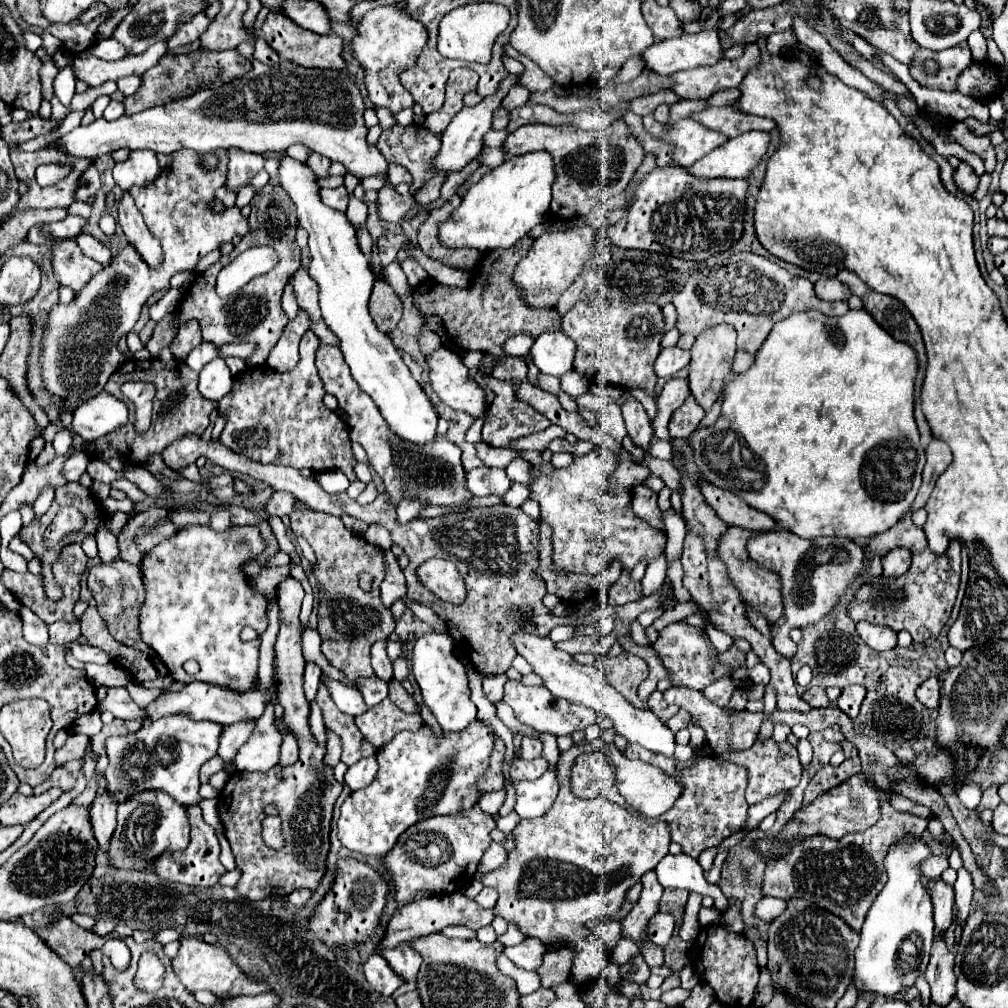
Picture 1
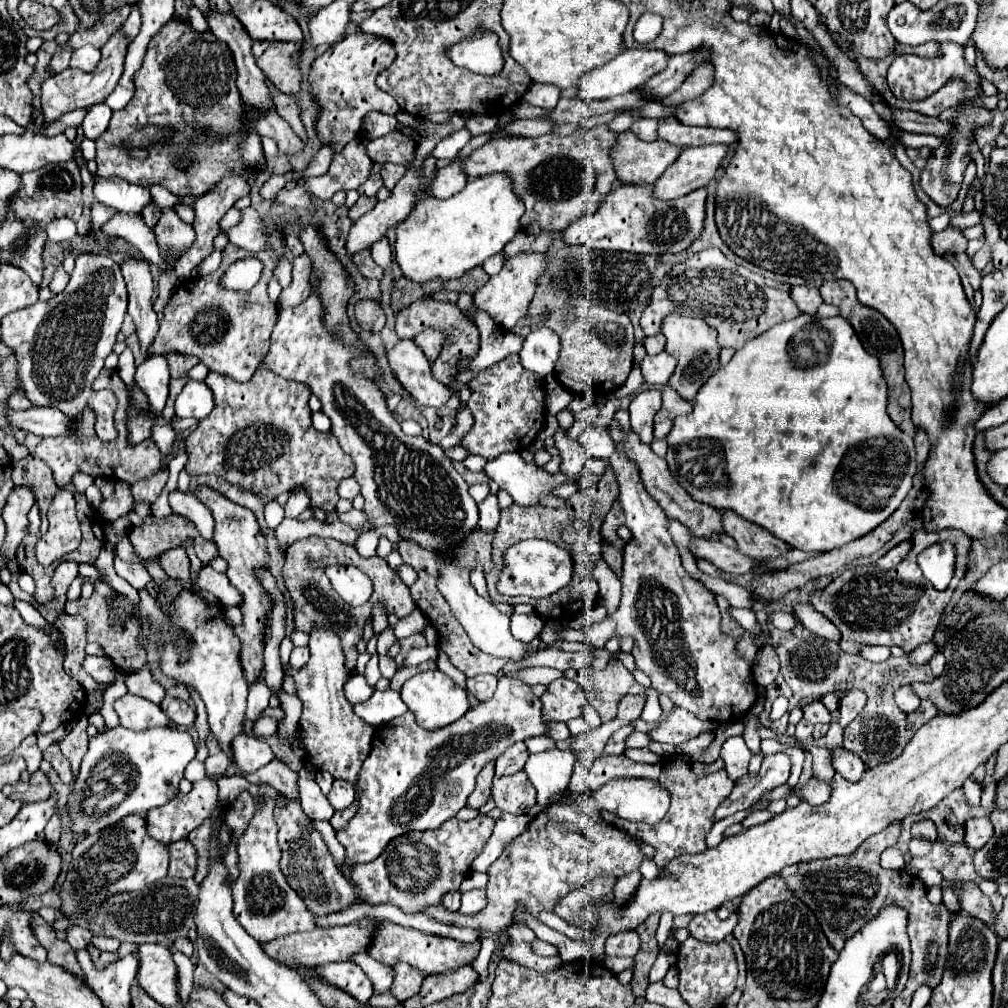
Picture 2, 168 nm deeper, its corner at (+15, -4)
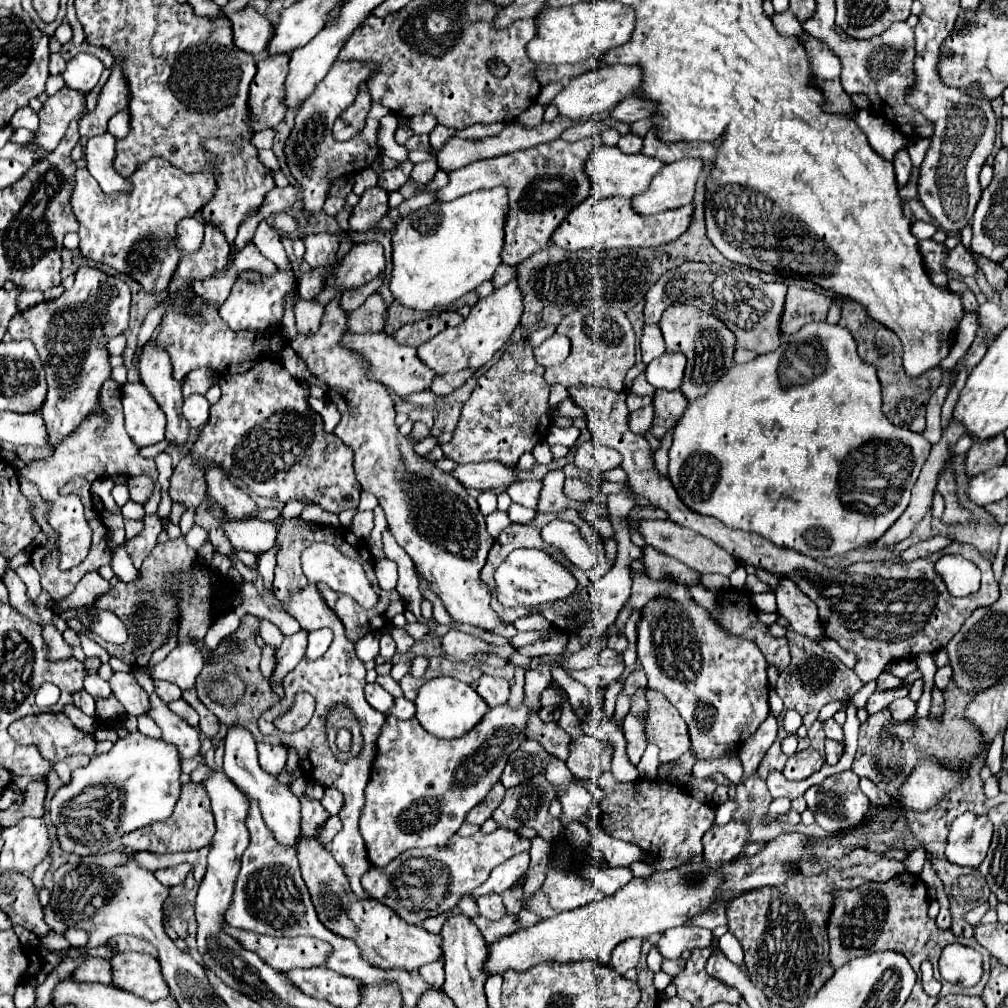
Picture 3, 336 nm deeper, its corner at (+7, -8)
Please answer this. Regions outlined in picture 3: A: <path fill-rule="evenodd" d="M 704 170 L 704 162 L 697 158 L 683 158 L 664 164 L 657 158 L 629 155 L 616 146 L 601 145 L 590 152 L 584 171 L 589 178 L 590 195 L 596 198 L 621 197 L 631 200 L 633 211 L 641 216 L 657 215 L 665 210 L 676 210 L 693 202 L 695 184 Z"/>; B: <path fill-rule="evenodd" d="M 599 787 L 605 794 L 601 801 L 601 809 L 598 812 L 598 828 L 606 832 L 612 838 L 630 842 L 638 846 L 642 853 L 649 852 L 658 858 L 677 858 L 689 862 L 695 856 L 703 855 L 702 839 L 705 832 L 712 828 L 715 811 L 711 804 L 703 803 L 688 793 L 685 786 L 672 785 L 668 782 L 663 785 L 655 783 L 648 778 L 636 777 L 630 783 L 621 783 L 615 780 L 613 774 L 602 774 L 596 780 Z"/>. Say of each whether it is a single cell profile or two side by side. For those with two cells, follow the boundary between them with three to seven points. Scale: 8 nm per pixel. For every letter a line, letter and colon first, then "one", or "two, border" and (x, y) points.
A: two, border (664, 164), (644, 190), (635, 194), (630, 199)
B: one

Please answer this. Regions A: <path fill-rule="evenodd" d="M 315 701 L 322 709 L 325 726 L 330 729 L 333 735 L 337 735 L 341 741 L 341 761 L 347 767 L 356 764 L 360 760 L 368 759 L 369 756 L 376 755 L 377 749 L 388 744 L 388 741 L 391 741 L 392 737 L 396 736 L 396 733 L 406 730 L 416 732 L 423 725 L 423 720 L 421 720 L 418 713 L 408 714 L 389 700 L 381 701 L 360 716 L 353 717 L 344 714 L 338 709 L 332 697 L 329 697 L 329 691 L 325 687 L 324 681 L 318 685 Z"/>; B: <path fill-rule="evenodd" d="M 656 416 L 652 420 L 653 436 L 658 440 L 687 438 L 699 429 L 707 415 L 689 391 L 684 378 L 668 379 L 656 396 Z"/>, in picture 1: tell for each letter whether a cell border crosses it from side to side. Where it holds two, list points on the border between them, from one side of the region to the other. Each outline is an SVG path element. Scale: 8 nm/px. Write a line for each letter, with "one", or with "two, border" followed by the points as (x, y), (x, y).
A: two, border (355, 717), (355, 726), (377, 748)
B: two, border (690, 395), (671, 414), (667, 425), (669, 436)

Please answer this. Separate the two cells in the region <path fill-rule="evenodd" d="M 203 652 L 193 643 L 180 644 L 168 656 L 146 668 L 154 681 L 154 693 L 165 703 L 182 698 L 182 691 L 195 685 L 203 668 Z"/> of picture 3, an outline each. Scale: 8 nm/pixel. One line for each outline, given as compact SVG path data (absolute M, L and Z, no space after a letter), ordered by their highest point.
M184 643L176 646L165 659L147 667L146 672L153 681L171 682L184 691L194 687L203 663L203 652L193 643Z
M164 680L154 681L154 693L159 695L159 698L165 703L172 702L178 698L182 698L182 689L171 682L166 682Z

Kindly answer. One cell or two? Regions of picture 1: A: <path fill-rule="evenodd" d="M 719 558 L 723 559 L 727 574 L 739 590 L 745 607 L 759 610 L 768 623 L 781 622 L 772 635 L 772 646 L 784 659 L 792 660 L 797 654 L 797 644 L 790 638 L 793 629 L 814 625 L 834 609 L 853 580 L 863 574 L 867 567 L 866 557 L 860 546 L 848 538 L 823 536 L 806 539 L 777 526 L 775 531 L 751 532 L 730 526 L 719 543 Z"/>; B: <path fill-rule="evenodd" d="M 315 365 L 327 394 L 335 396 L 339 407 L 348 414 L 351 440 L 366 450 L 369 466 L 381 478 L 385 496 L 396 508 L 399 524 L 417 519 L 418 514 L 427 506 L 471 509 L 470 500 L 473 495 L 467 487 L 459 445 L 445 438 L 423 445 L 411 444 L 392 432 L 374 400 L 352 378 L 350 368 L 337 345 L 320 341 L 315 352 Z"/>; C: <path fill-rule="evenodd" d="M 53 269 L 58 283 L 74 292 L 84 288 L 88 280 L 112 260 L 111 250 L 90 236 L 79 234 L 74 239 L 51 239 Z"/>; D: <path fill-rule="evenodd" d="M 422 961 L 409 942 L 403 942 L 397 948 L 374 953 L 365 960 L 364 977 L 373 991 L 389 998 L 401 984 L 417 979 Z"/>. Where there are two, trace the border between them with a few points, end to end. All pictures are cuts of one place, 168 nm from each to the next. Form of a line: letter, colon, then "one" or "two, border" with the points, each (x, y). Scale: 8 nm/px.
A: two, border (758, 534), (746, 541), (744, 550), (757, 565), (774, 571), (780, 577), (781, 622)
B: two, border (425, 506), (415, 499), (406, 499), (395, 507)
C: two, border (75, 238), (78, 247), (86, 255), (95, 259), (102, 267)
D: two, border (380, 955), (390, 968), (403, 982)

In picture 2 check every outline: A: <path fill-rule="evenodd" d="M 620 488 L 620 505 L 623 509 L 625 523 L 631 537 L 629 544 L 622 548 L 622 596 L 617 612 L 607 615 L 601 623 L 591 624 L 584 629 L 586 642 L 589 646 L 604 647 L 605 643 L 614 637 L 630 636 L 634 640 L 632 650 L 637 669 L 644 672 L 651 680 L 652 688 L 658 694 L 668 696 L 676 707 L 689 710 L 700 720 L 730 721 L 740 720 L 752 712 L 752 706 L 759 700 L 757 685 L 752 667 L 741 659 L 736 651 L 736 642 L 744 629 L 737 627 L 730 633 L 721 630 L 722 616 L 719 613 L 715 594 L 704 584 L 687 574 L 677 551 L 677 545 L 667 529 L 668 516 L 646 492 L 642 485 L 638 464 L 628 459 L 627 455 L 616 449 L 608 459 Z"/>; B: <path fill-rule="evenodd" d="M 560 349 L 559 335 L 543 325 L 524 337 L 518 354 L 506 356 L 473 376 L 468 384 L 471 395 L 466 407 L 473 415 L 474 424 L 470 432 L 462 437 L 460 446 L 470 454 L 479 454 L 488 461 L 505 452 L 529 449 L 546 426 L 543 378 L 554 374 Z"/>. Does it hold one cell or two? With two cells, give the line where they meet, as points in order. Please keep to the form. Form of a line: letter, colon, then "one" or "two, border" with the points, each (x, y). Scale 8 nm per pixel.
A: one
B: two, border (518, 354), (519, 362), (526, 369), (543, 377)

